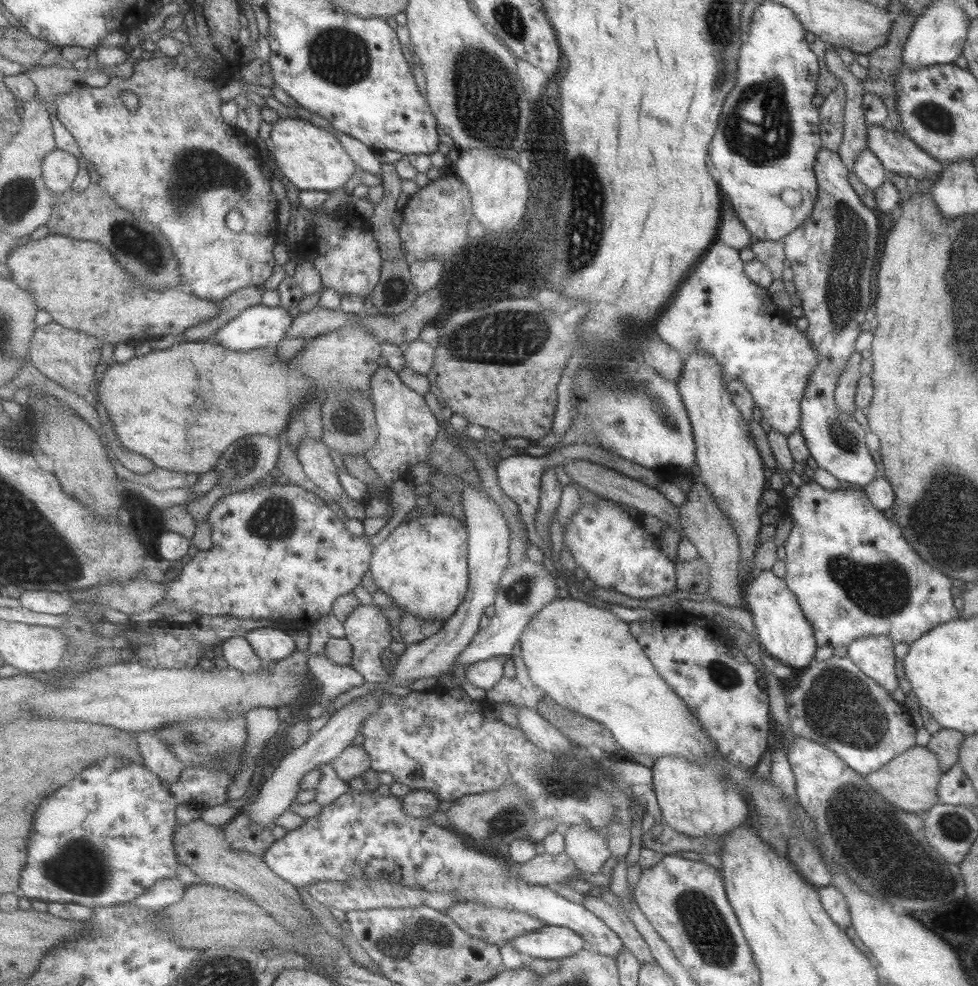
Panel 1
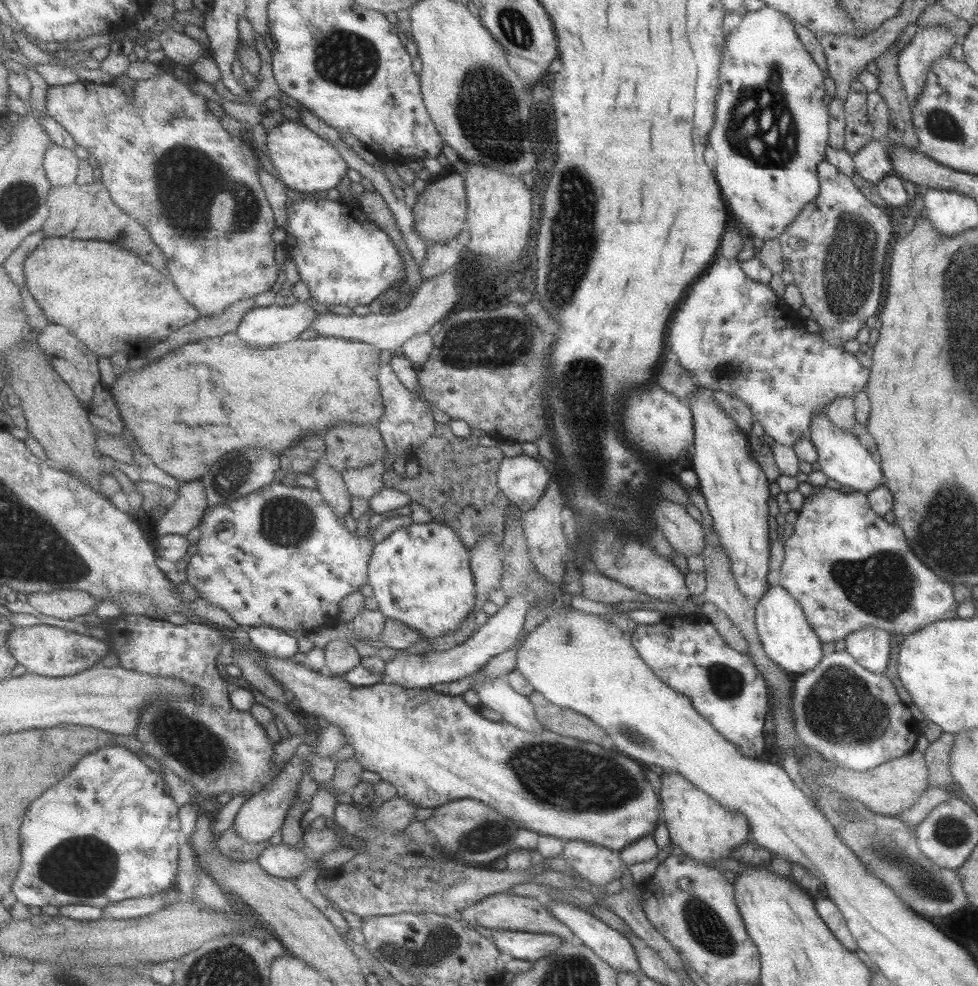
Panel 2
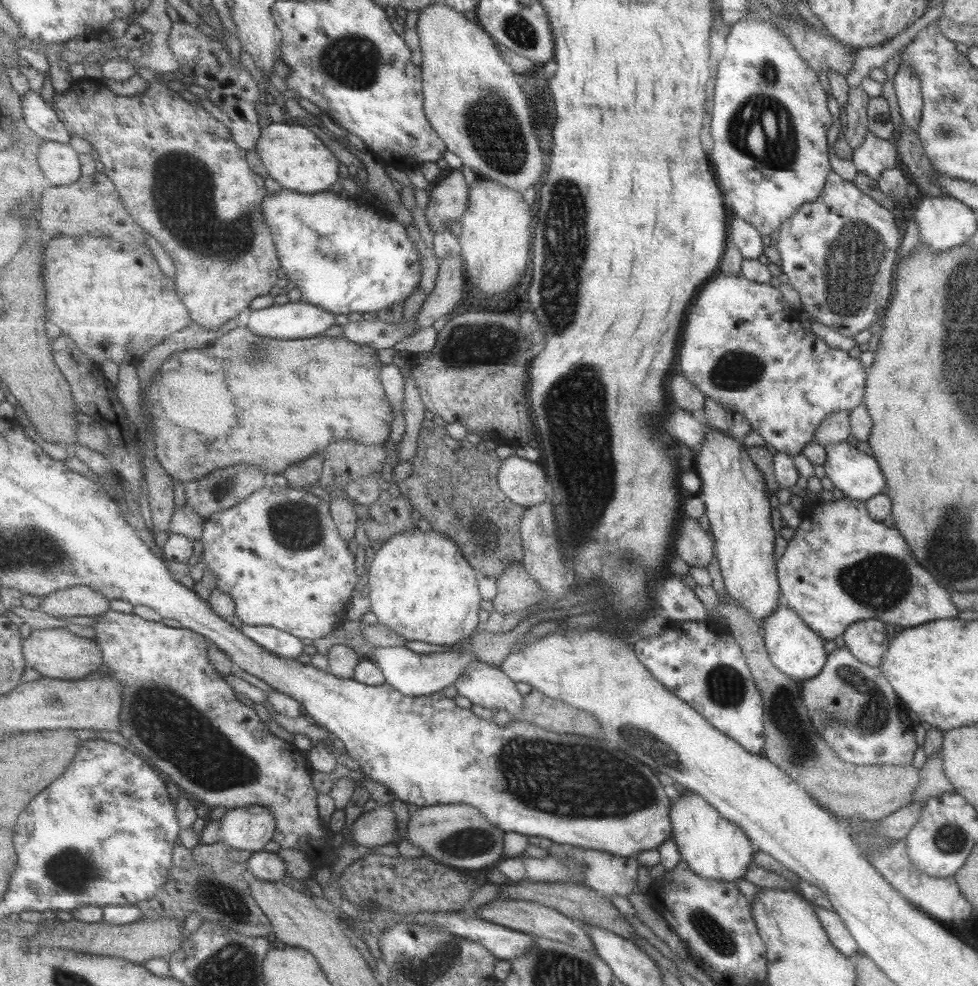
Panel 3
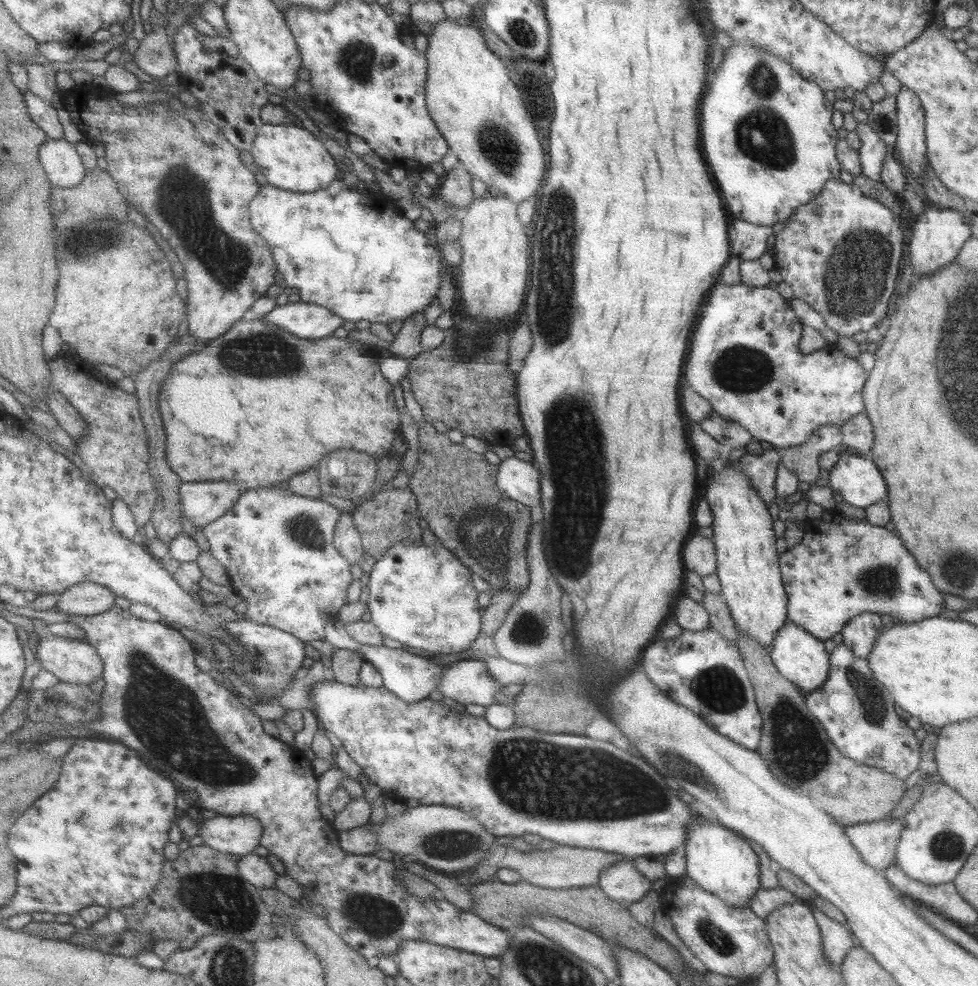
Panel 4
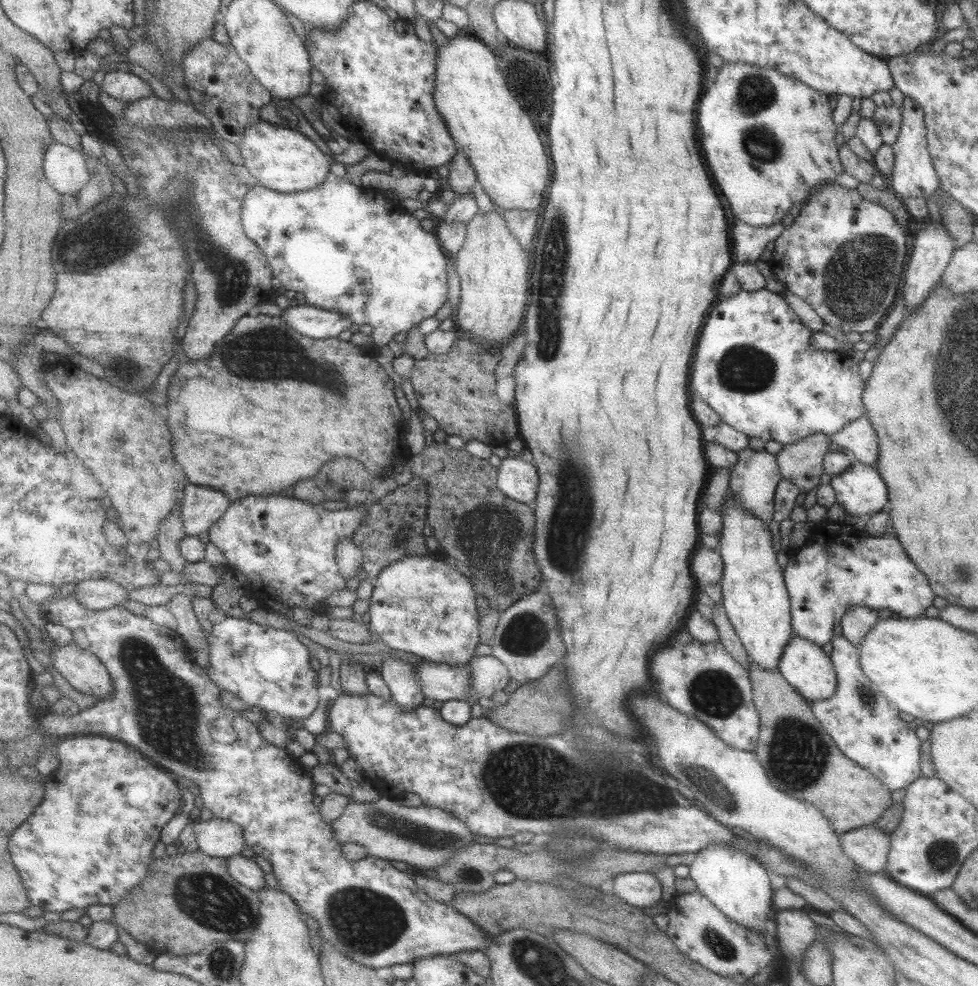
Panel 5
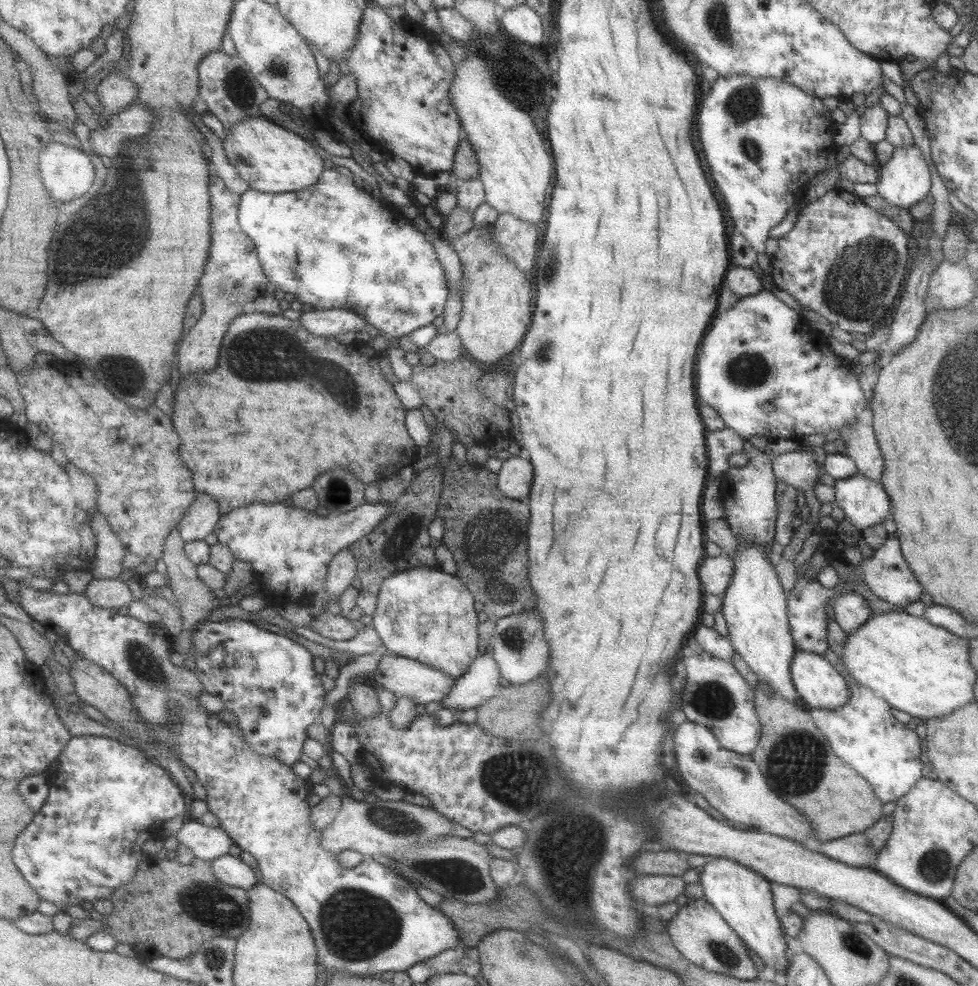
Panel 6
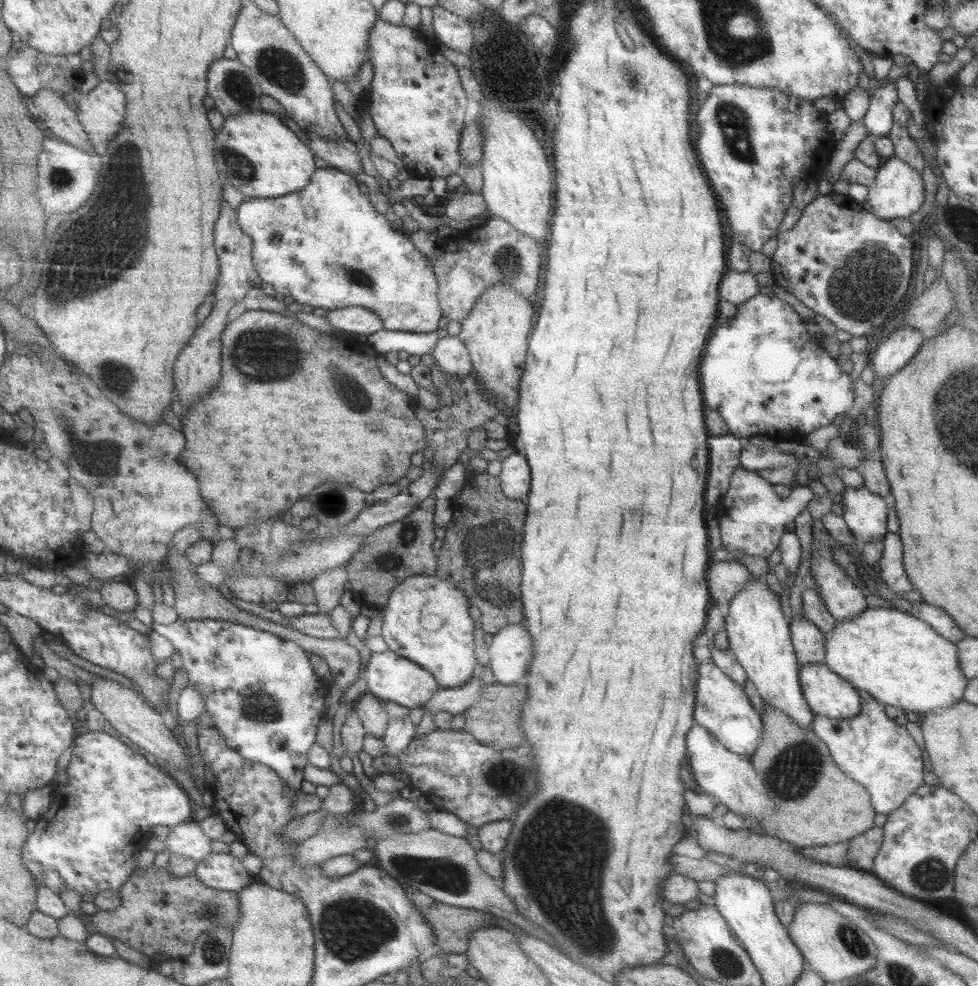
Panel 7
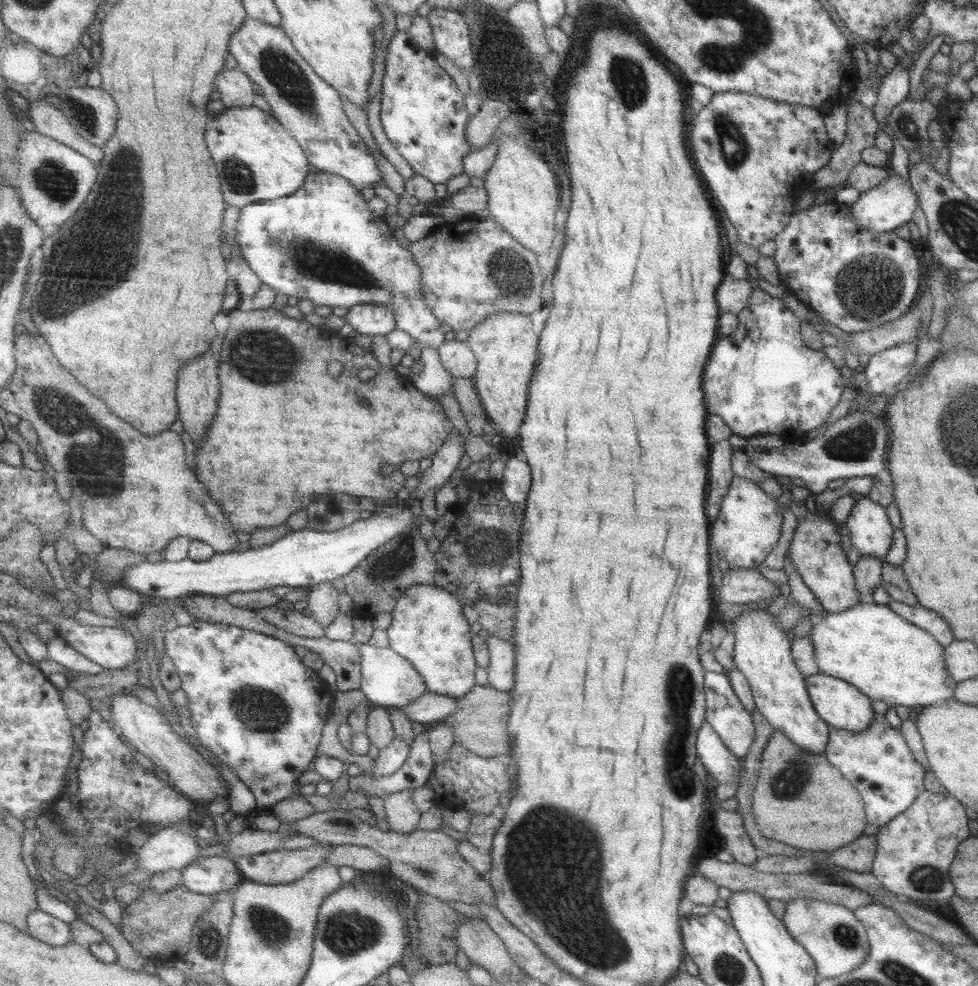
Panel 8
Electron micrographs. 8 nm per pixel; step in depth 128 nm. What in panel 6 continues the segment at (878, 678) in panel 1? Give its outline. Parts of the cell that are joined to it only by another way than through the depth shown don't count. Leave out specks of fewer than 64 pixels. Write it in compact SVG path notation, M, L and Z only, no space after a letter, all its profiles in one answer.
M840 592L832 603L834 620L845 633L855 632L870 616L871 608L863 596L855 593Z

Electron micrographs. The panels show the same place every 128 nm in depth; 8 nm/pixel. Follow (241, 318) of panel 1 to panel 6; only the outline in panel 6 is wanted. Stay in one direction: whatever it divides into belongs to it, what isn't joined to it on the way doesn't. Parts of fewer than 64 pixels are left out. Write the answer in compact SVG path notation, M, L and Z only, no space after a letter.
M315 309L304 312L299 318L300 323L319 337L335 337L346 332L358 332L367 328L366 317L347 309Z

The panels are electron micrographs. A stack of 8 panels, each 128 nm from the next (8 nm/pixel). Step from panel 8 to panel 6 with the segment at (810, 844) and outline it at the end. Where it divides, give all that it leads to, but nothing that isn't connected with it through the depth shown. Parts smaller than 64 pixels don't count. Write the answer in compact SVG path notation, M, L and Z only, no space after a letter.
M757 681L752 690L754 694L754 709L760 722L760 737L753 752L749 755L755 762L759 772L763 774L767 785L779 798L783 798L787 804L791 804L803 818L809 818L813 824L813 830L828 841L844 837L853 833L864 832L877 820L882 818L882 802L873 794L871 786L864 781L832 753L829 741L825 735L815 726L809 716L808 709L804 705L789 702L780 697L770 686Z

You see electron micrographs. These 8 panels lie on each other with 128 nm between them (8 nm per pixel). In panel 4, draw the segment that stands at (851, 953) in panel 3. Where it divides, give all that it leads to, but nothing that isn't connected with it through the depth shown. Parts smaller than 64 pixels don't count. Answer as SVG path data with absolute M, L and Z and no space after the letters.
M811 907L811 909L820 930L821 946L826 962L837 968L853 948L851 934L847 927L840 925L836 920L831 920L818 908Z

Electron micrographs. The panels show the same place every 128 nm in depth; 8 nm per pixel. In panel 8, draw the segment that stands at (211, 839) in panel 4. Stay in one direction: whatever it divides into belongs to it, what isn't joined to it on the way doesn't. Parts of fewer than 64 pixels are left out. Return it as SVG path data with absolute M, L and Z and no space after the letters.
M165 827L147 837L147 842L135 850L138 856L136 870L147 870L155 876L172 868L185 869L201 857L197 838L172 827Z

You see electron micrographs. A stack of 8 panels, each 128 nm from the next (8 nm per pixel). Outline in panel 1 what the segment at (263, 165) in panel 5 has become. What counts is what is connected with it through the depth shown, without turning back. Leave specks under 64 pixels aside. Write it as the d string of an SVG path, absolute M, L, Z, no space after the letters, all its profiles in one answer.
M290 117L279 118L273 125L271 140L275 146L273 154L277 166L288 182L300 191L333 192L343 188L355 176L358 165L333 132L315 126L307 120Z

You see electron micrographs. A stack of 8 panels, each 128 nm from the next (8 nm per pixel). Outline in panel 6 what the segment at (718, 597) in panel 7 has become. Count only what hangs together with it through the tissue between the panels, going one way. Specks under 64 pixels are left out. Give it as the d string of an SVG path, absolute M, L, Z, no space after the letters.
M723 554L703 558L697 569L703 593L722 596L732 575L732 563L732 558Z

